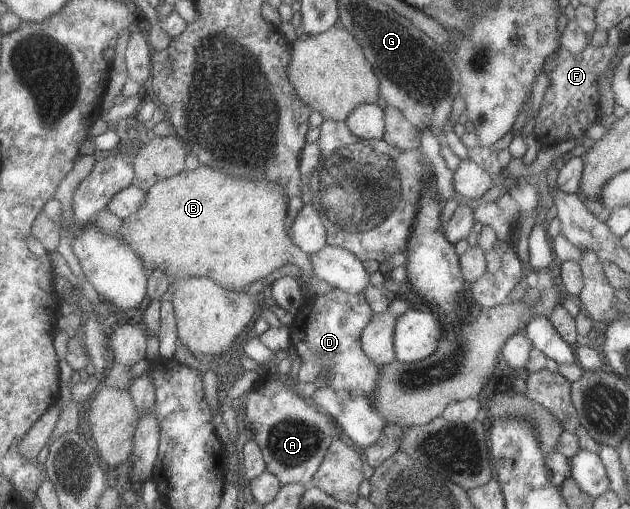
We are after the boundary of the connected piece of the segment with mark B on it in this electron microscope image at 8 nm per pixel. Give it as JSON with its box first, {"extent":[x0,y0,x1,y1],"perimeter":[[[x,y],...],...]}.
{"extent":[115,164,313,291],"perimeter":[[[199,164],[197,169],[159,181],[148,190],[146,204],[134,216],[123,220],[122,230],[120,228],[115,234],[134,246],[149,272],[160,268],[171,280],[192,276],[212,278],[224,288],[241,291],[286,264],[297,265],[304,270],[313,268],[311,256],[294,241],[291,228],[288,228],[288,206],[286,188],[276,180],[234,178],[208,164]]]}

